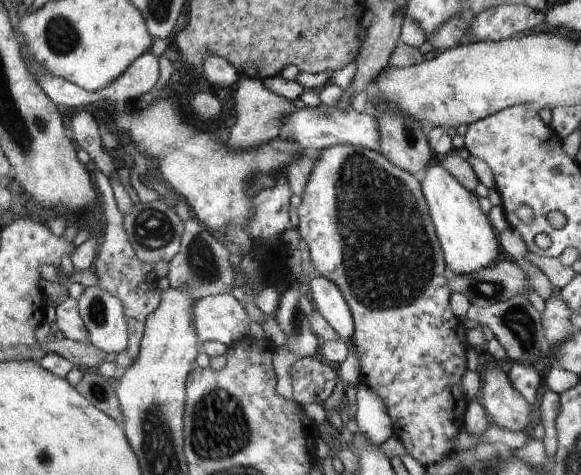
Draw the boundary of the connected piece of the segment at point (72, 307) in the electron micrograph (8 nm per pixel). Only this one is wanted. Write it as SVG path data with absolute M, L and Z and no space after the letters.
M69 298L57 306L57 321L52 325L55 331L63 333L65 338L87 344L89 335L79 315L77 300Z

